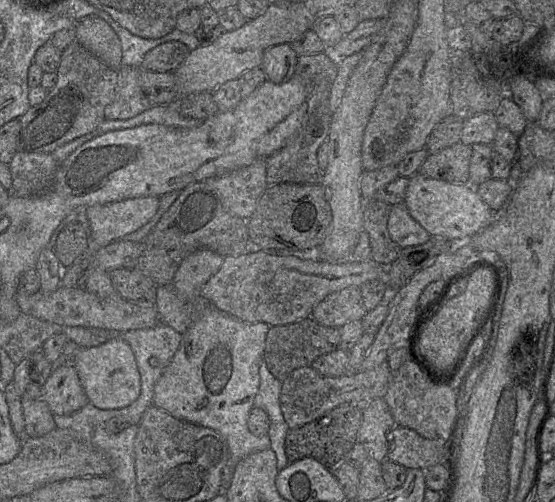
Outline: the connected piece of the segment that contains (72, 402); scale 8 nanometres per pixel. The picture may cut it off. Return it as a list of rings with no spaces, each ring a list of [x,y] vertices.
[[[72,361],[55,368],[42,389],[42,398],[54,415],[70,415],[89,402]]]

